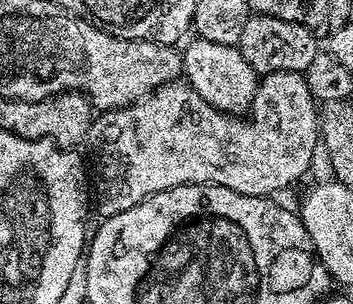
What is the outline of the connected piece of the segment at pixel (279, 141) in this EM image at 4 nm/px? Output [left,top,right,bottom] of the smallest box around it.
[85,71,321,219]

